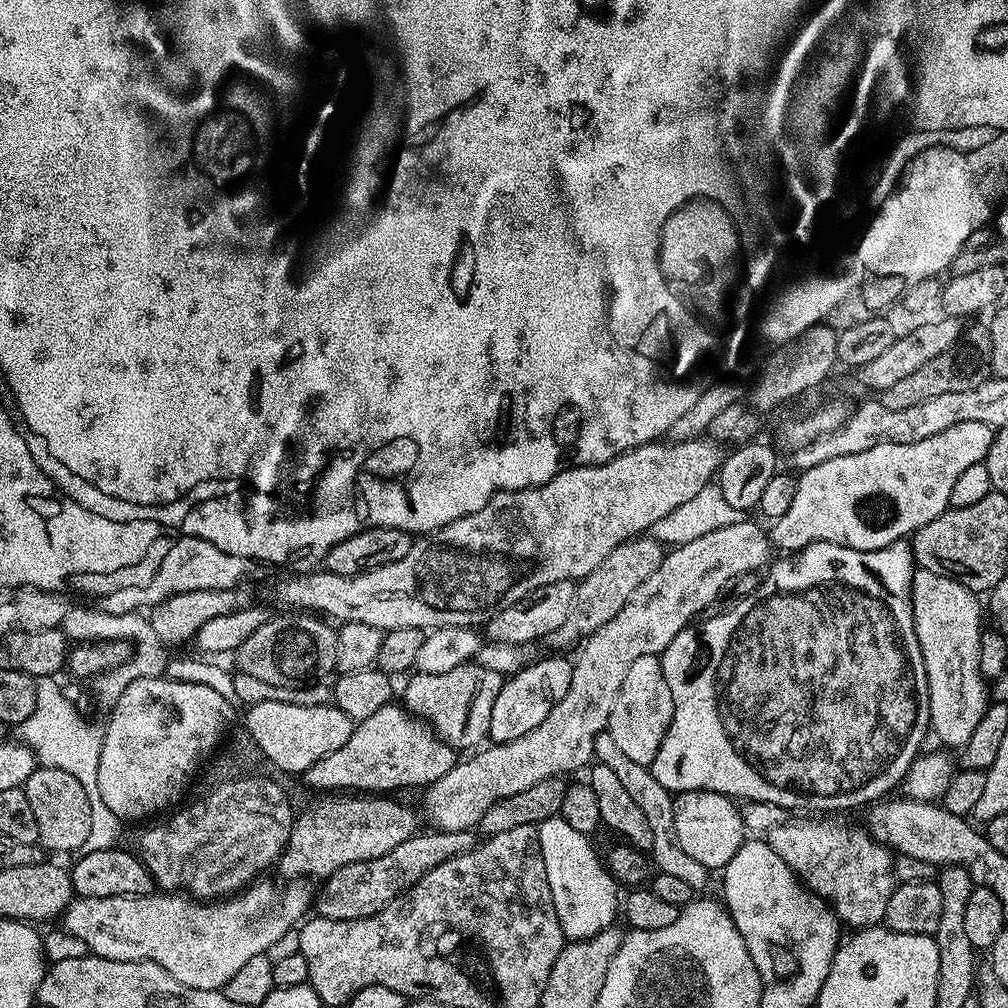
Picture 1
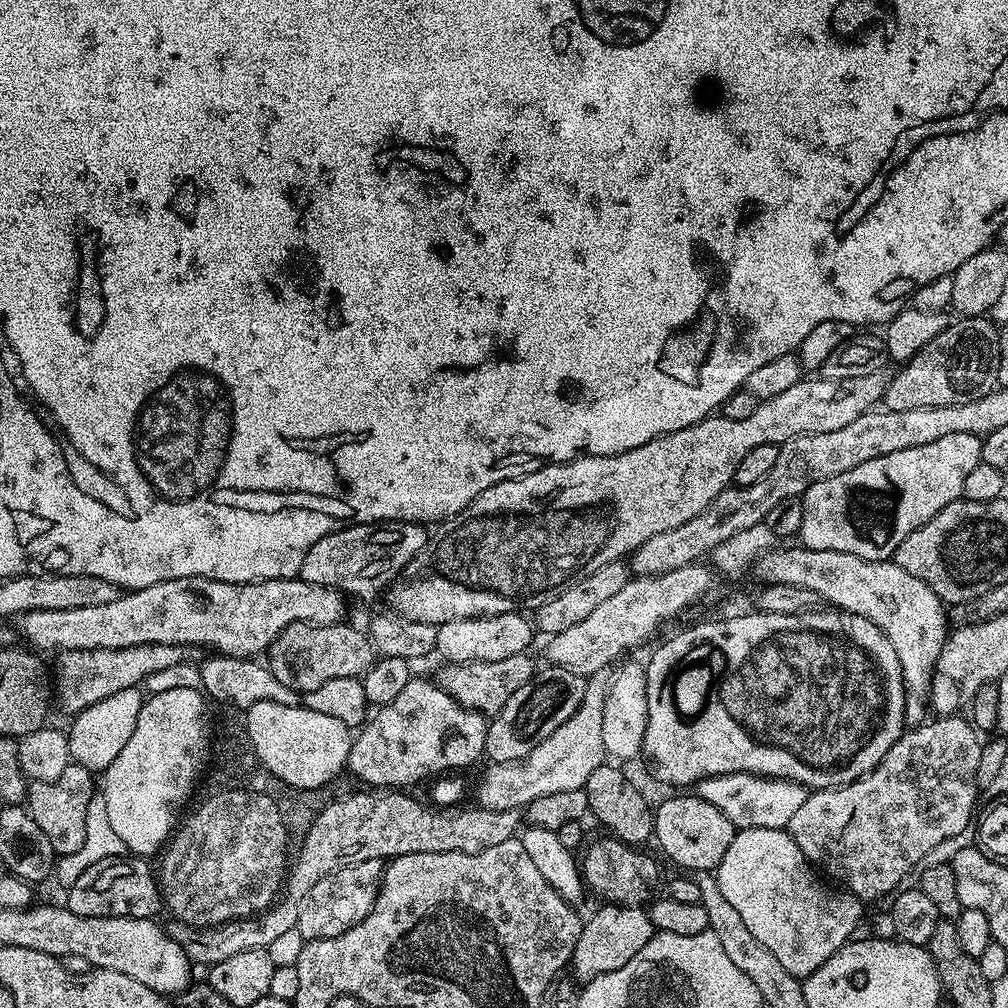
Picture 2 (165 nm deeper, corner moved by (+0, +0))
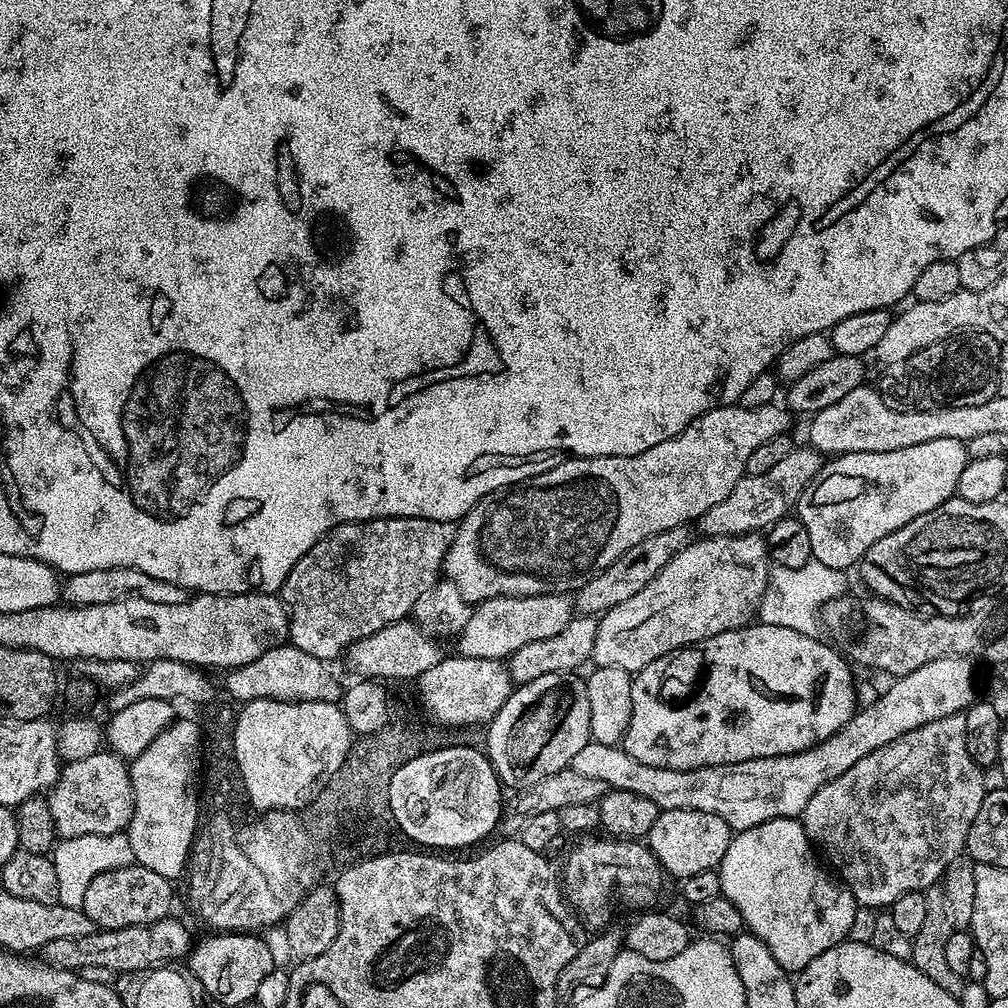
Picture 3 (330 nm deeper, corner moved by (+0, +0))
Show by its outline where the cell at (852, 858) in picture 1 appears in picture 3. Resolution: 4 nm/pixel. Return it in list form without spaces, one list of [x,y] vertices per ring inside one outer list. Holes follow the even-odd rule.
[[[950,714],[948,718],[938,718],[938,722],[926,722],[926,726],[910,730],[910,734],[902,734],[894,742],[874,750],[874,754],[866,754],[866,758],[854,762],[854,766],[850,766],[846,774],[838,774],[834,782],[826,782],[826,786],[822,786],[822,790],[818,790],[818,794],[814,794],[810,802],[806,802],[802,823],[809,840],[819,849],[822,856],[824,851],[823,859],[831,865],[835,875],[851,888],[857,905],[864,907],[865,904],[868,908],[884,910],[902,894],[924,892],[943,877],[946,866],[950,866],[950,862],[954,862],[954,858],[965,851],[968,831],[974,822],[974,814],[978,814],[978,806],[982,806],[984,793],[982,770],[976,765],[974,758],[970,758],[970,750],[966,750],[966,718],[963,714]]]

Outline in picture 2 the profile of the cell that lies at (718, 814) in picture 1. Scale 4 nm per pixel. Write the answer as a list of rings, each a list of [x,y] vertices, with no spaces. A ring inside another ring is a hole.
[[[695,794],[672,796],[655,805],[655,843],[660,843],[661,850],[680,867],[677,869],[689,873],[712,872],[722,862],[726,850],[730,850],[730,842],[736,834],[730,818],[726,818],[718,806],[710,806],[710,802]]]

